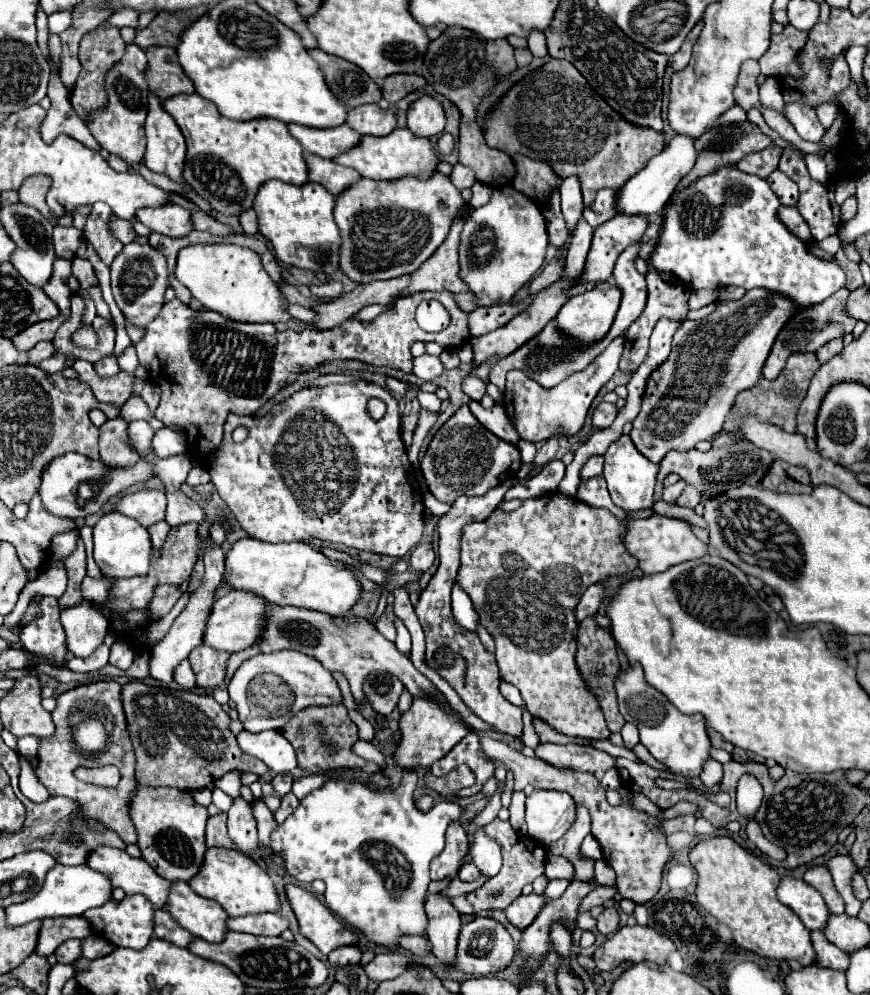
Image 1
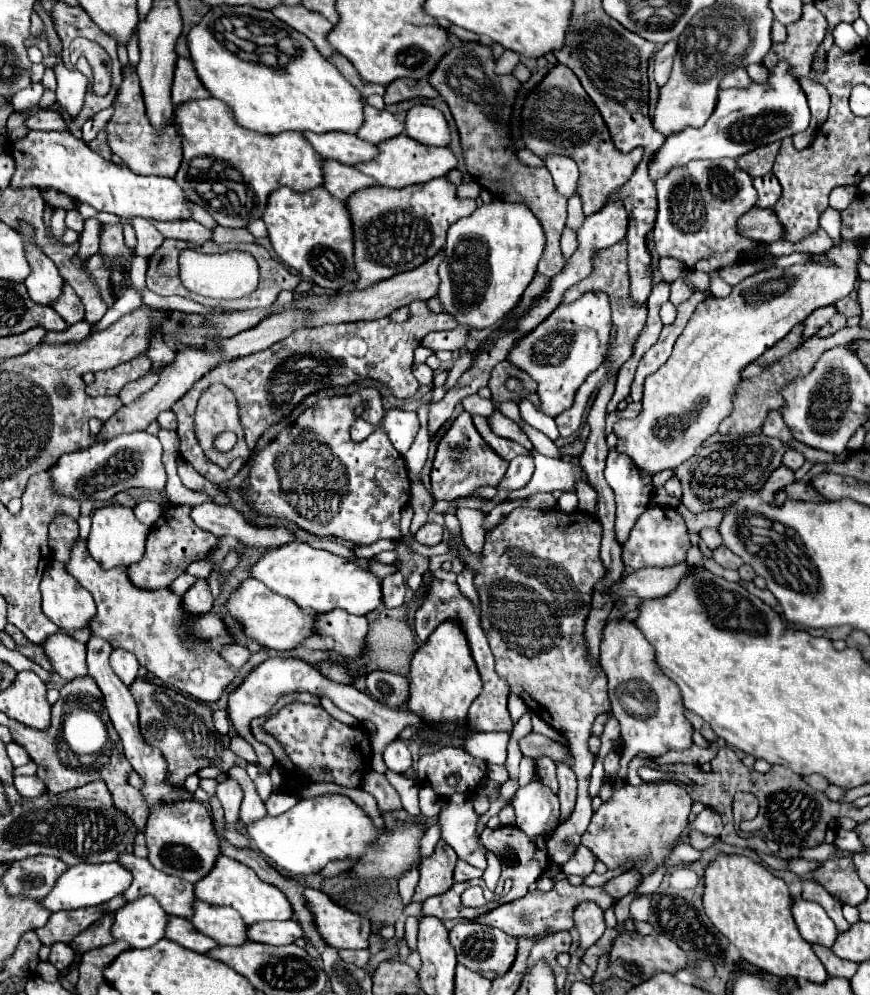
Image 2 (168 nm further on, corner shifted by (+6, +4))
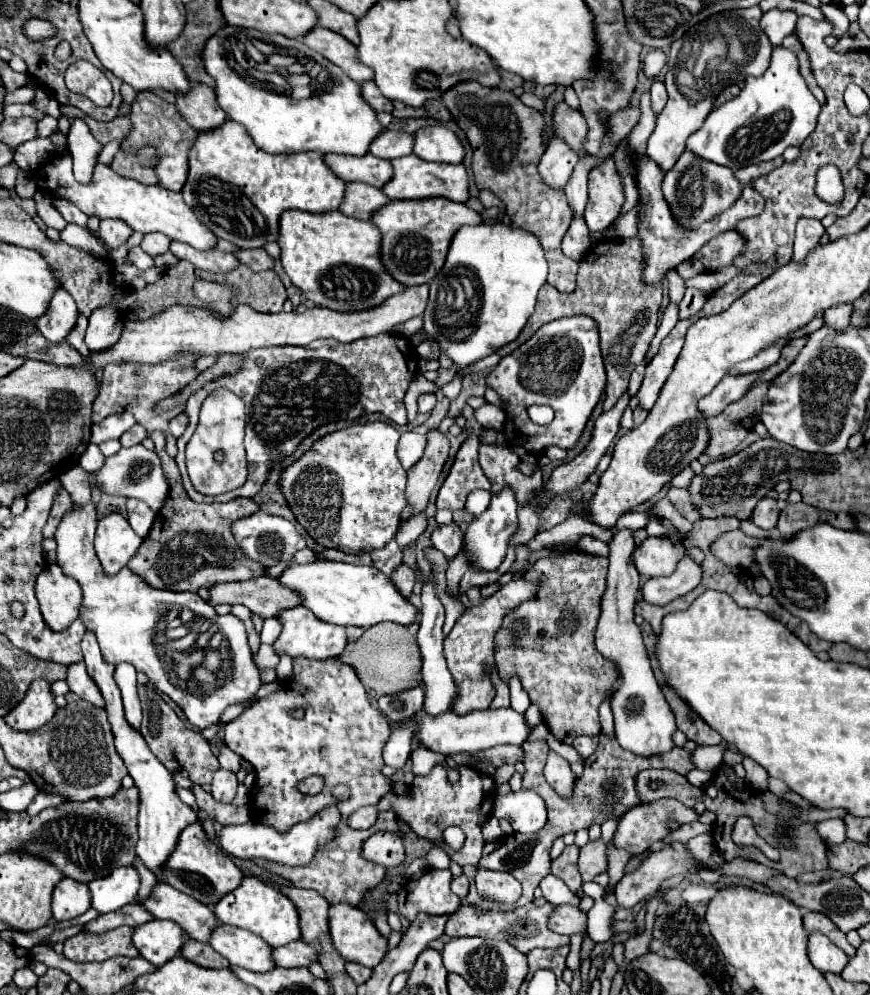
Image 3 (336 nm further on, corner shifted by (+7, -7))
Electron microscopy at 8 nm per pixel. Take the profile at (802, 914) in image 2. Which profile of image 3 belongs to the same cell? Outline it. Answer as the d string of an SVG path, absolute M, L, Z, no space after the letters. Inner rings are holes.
M812 931L808 935L808 957L812 965L822 973L826 971L840 973L848 961L844 951L832 945L832 941L826 935L820 935L820 931Z

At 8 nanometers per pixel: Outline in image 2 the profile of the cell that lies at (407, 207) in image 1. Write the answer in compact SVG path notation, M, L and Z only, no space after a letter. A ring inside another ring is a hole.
M447 178L431 180L429 184L413 184L409 188L391 190L371 186L355 192L347 200L353 216L355 232L355 264L359 272L357 284L347 284L343 290L367 288L399 272L413 270L431 260L445 246L447 228L463 216L475 212L475 200L459 198L457 188Z

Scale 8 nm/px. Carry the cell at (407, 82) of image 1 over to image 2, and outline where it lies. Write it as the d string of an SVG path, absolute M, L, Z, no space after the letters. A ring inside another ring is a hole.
M395 80L391 86L387 86L385 92L385 104L397 104L411 98L437 98L439 92L427 82L415 82L415 80Z

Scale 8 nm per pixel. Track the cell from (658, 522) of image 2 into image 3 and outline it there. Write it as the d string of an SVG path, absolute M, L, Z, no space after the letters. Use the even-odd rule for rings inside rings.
M646 537L634 551L632 559L640 575L666 577L672 575L676 563L684 557L682 543L672 543L668 537Z

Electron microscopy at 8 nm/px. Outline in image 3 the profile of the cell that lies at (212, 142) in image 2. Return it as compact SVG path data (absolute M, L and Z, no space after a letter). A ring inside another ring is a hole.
M226 119L212 131L198 131L188 165L188 179L182 187L186 205L216 237L240 249L256 249L268 241L276 241L282 211L332 211L338 209L344 197L344 181L326 167L322 155L314 151L292 155L260 151L246 129L232 119Z

